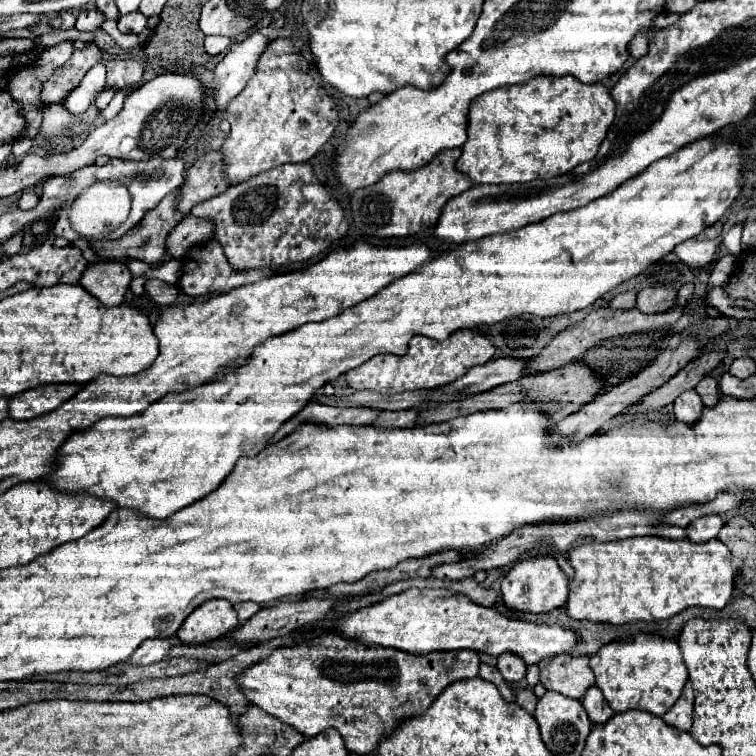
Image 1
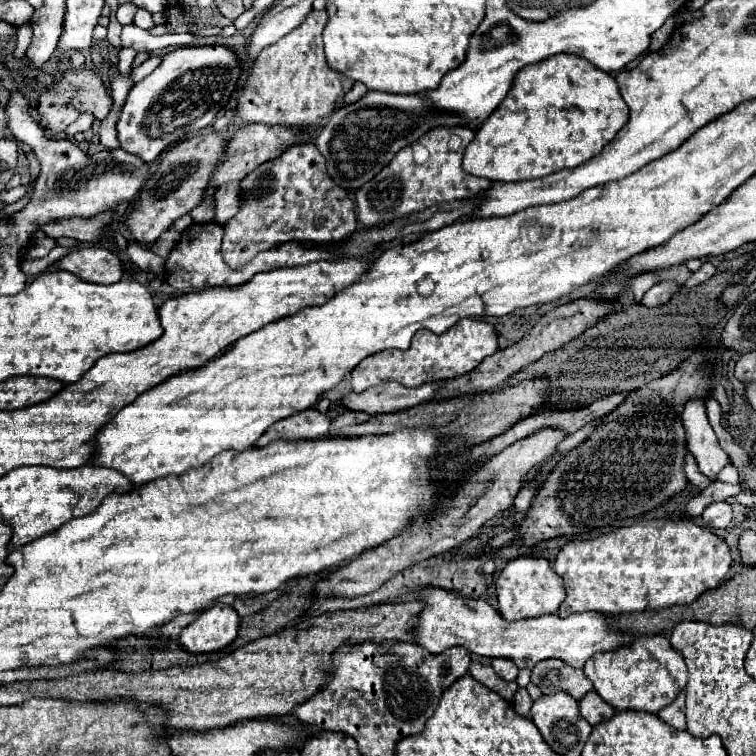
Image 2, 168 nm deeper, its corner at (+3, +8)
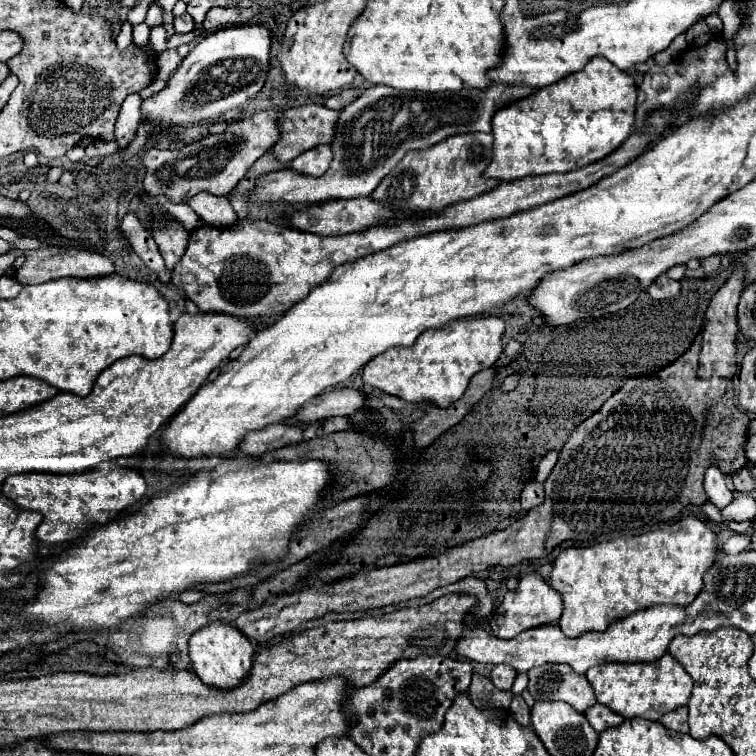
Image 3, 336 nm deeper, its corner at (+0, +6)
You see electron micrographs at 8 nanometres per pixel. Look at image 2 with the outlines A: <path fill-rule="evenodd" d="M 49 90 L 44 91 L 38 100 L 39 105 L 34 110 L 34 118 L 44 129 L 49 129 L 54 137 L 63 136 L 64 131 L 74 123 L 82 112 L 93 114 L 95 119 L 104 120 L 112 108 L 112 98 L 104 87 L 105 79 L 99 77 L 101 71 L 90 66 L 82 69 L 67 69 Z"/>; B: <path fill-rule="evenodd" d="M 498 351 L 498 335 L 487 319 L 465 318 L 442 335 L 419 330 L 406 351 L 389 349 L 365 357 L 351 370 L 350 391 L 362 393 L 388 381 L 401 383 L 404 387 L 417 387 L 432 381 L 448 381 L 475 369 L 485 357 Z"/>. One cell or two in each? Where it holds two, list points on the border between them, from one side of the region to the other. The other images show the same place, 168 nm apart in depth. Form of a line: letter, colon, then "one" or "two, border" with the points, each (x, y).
A: one
B: one

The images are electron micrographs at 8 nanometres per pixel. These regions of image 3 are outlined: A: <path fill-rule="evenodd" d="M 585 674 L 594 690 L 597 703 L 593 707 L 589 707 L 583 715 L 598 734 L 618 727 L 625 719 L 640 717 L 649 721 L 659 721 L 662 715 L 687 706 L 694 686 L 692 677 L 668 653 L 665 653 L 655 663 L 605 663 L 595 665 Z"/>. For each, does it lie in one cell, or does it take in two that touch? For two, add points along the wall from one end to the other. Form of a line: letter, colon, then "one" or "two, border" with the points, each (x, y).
A: two, border (597, 703), (608, 706), (625, 718)

